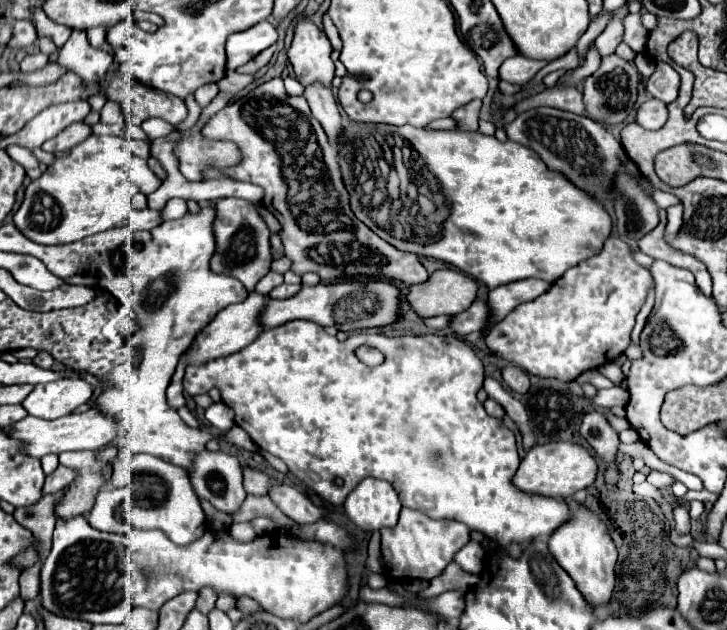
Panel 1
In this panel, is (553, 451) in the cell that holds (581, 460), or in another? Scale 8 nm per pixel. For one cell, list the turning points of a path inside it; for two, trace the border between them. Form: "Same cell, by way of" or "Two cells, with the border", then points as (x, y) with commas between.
Same cell, by way of (567, 451)

